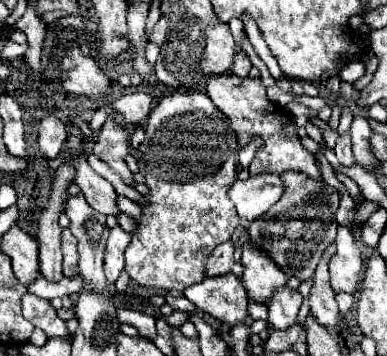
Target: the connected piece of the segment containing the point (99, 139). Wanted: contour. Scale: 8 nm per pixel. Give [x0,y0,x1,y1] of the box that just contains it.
[94,116,134,184]

